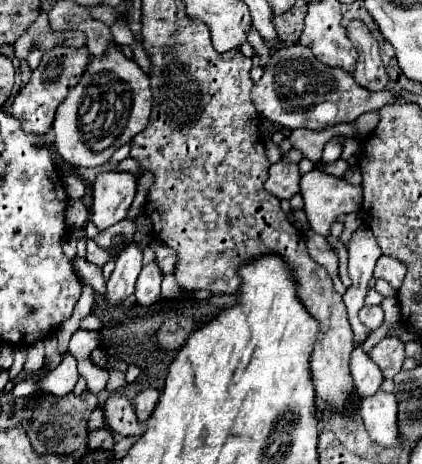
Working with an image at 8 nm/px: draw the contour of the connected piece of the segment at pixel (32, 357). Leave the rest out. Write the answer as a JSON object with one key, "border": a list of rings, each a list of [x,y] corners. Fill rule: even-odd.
{"border":[[[40,340],[40,342],[34,342],[32,346],[28,346],[28,358],[26,358],[24,370],[26,372],[36,372],[36,370],[40,370],[42,362],[44,362],[44,344]]]}

